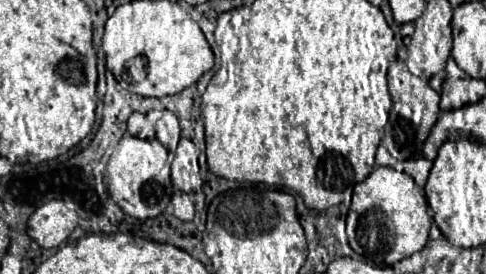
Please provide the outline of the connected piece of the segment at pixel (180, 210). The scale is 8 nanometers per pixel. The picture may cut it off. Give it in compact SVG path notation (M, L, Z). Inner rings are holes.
M176 192L172 196L172 208L174 208L174 216L176 218L186 220L186 222L194 220L194 212L196 212L194 204L192 204L192 200L184 192Z

